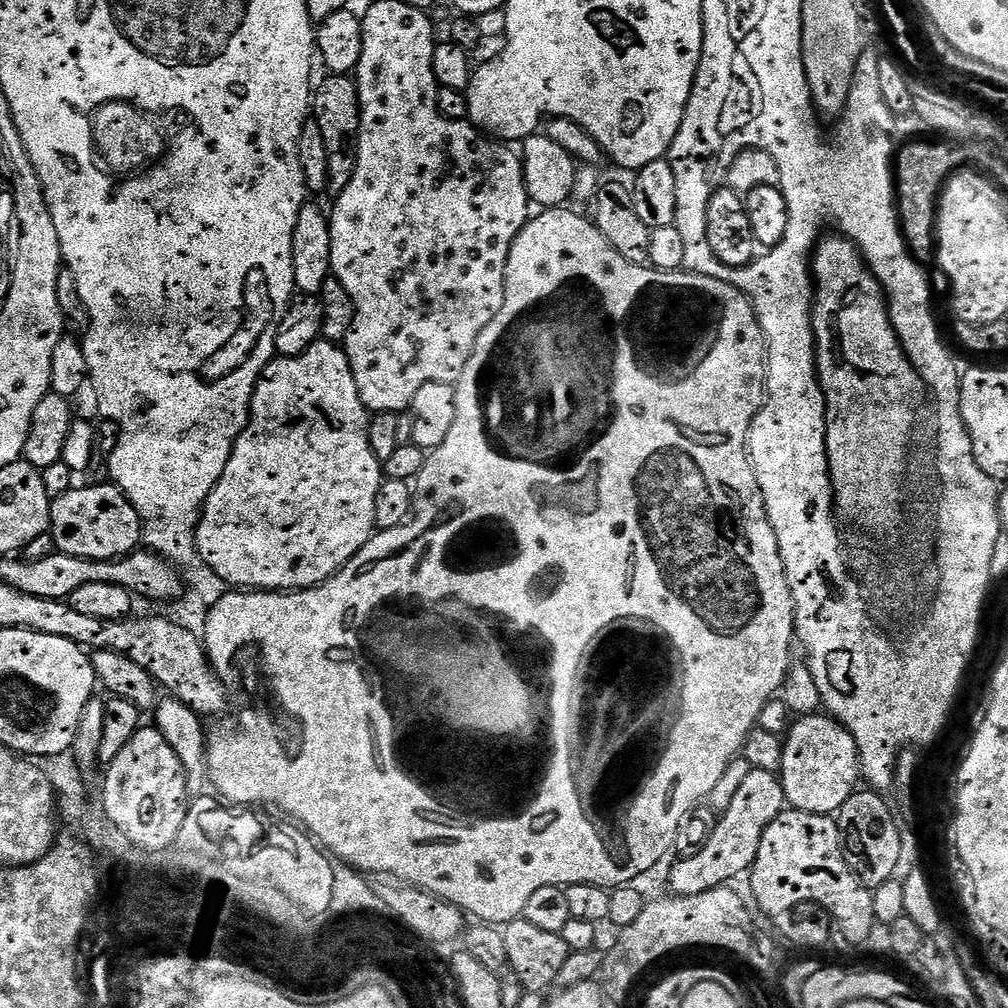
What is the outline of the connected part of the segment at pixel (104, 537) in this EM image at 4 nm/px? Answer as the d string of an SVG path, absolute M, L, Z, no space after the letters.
M111 482L89 488L73 486L62 498L52 501L50 535L57 549L87 560L118 560L137 551L142 544L142 525L124 492Z

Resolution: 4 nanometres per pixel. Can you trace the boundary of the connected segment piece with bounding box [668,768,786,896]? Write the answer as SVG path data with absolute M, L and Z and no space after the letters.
M753 768L752 772L743 779L742 786L731 799L729 808L717 819L714 834L710 834L710 842L706 842L706 846L698 854L675 861L677 864L673 866L672 873L668 876L669 882L672 883L671 891L678 896L693 896L711 888L727 885L735 876L740 876L743 872L745 875L756 860L764 828L770 826L770 822L774 822L774 818L778 818L778 814L785 811L785 808L784 788L780 785L779 775L764 769Z

